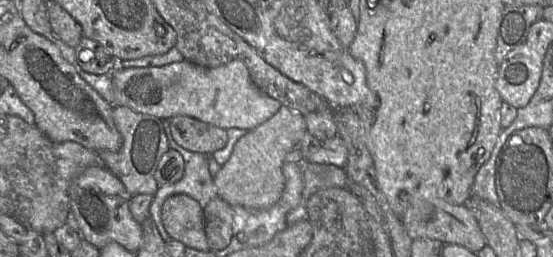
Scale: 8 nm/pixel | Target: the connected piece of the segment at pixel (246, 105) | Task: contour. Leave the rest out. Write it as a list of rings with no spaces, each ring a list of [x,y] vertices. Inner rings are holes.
[[[186,59],[160,67],[122,68],[111,74],[113,106],[126,106],[132,110],[162,118],[189,116],[219,128],[241,128],[252,130],[271,118],[281,103],[268,96],[252,81],[249,70],[242,60],[232,60],[224,65],[207,68]]]

